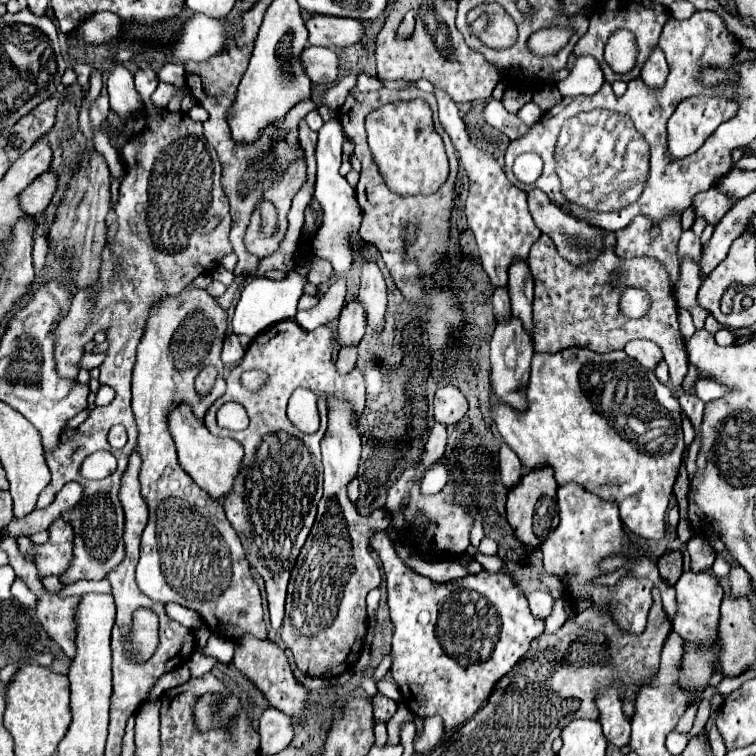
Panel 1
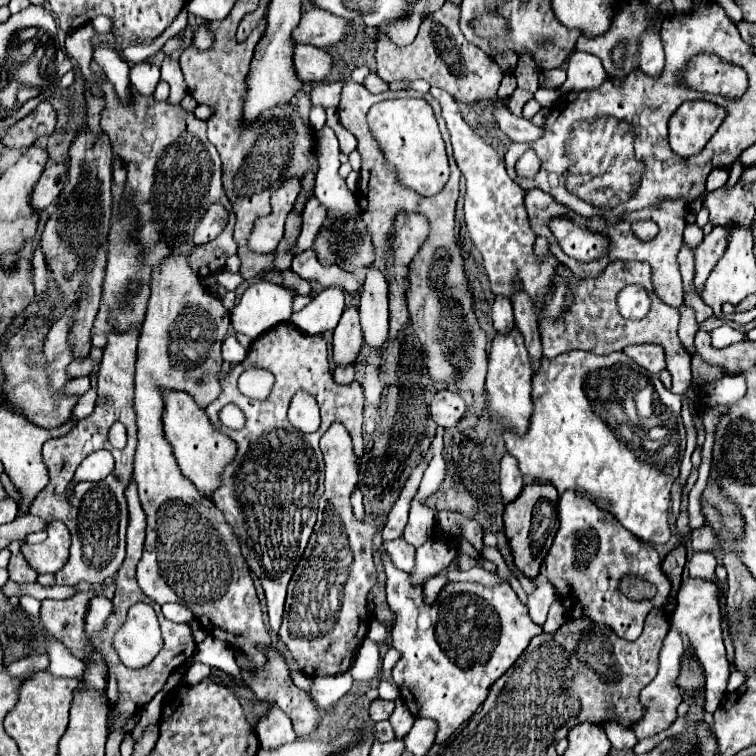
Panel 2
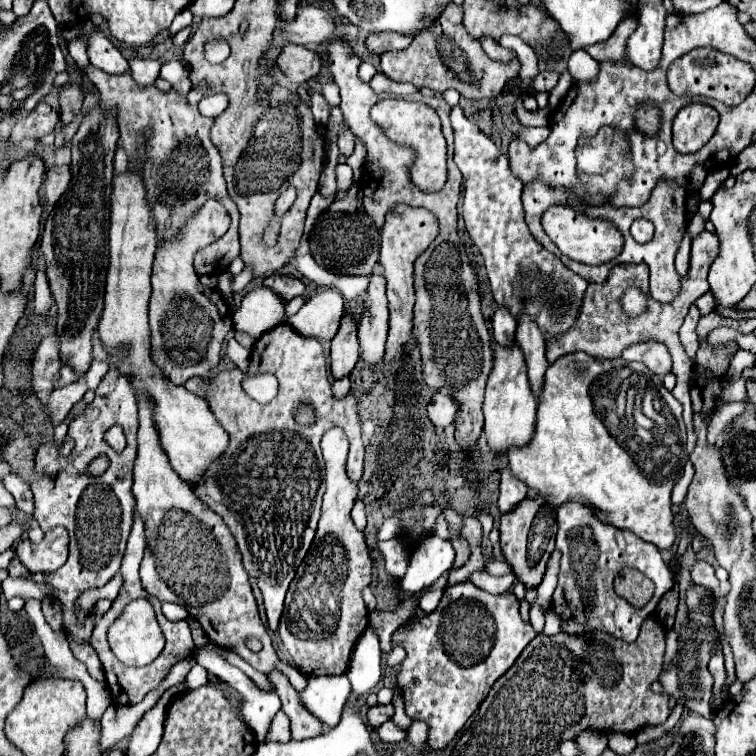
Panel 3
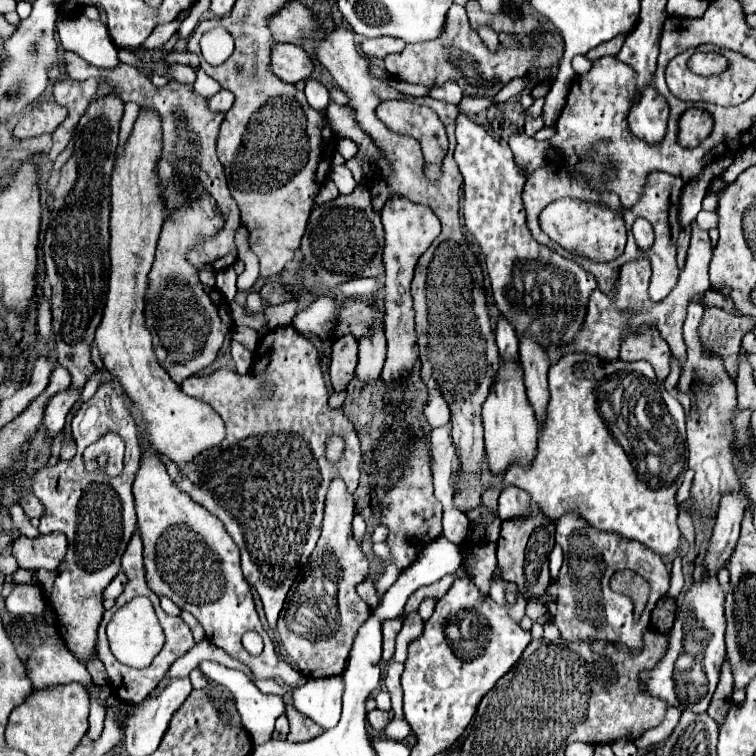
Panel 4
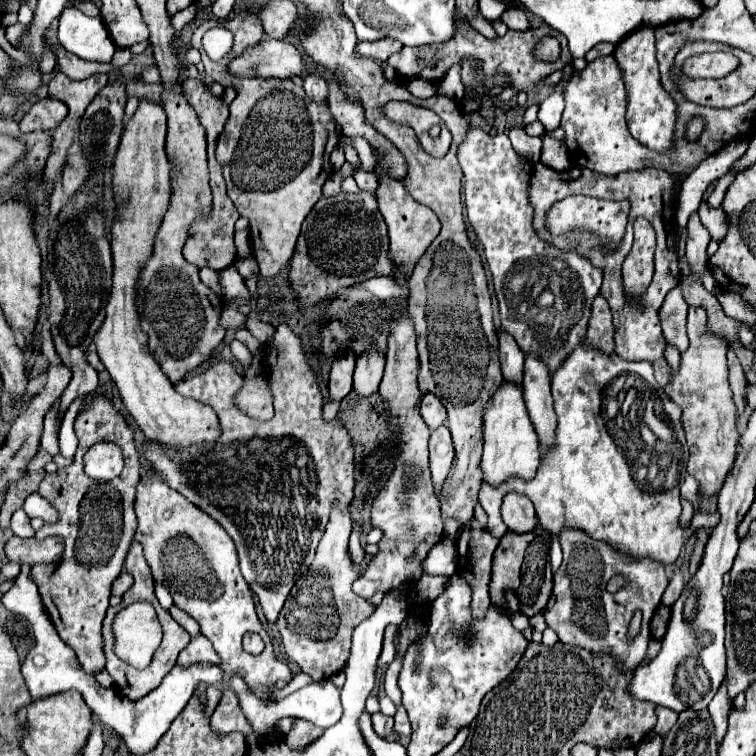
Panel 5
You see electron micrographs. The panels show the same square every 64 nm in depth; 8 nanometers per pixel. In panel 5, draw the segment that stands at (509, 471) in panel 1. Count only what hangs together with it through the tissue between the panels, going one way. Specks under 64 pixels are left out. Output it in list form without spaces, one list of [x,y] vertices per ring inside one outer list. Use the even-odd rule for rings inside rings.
[[[510,492],[504,496],[502,520],[508,526],[508,530],[512,530],[516,534],[530,532],[538,524],[532,502],[526,496],[520,496],[516,492]]]

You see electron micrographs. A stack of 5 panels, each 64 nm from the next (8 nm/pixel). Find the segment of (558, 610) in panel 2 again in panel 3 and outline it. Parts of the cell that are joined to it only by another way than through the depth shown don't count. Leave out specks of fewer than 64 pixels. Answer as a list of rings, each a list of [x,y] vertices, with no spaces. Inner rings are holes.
[[[548,610],[546,612],[546,626],[544,626],[544,634],[546,636],[554,636],[560,632],[560,620],[558,616],[554,614],[554,610]]]

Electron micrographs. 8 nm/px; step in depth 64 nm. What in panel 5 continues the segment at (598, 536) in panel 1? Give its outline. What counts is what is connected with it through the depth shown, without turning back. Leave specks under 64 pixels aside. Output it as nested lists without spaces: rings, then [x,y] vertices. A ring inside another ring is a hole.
[[[564,528],[560,532],[560,546],[564,560],[554,574],[552,598],[544,610],[546,626],[558,634],[562,644],[572,644],[592,654],[610,654],[616,658],[620,668],[634,670],[646,658],[646,648],[650,642],[650,620],[654,610],[660,606],[660,598],[668,586],[664,566],[648,558],[630,560],[608,544],[572,528]],[[616,574],[620,574],[626,584],[620,592],[610,594],[606,592],[606,582]],[[636,610],[642,612],[642,630],[632,642],[626,642],[628,624]]]

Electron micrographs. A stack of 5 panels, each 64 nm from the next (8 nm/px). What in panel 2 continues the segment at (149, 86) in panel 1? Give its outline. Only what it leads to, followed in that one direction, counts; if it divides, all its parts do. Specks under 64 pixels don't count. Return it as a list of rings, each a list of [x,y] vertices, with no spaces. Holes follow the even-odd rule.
[[[140,62],[130,68],[130,84],[134,84],[138,92],[144,96],[150,96],[154,92],[158,80],[160,80],[160,68],[154,64]]]

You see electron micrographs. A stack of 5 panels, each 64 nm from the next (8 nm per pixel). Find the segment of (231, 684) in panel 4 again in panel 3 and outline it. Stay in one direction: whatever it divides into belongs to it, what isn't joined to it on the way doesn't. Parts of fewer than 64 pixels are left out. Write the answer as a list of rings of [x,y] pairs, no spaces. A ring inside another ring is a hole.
[[[209,643],[208,647],[202,647],[199,649],[198,656],[196,656],[196,663],[204,666],[208,670],[208,674],[216,676],[218,680],[226,682],[230,688],[234,688],[242,700],[242,706],[240,706],[240,716],[244,720],[244,724],[248,724],[248,728],[254,732],[256,740],[258,742],[264,742],[266,740],[266,734],[270,730],[270,724],[272,724],[272,718],[276,716],[276,712],[280,710],[280,698],[276,696],[276,692],[264,692],[260,690],[242,670],[238,670],[236,666],[228,664],[220,654],[216,654],[216,645]]]

